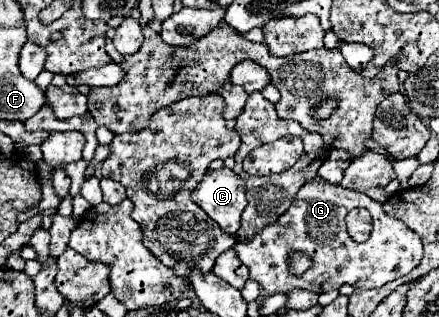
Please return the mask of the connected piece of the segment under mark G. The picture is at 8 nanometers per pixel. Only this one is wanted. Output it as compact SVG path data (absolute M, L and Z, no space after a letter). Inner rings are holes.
M320 176L298 190L292 206L276 222L264 226L252 238L238 240L234 250L240 262L248 266L250 278L258 280L264 296L292 292L296 288L322 294L340 288L342 284L352 284L354 288L378 288L408 274L422 260L422 242L418 240L418 234L400 220L388 216L380 202L360 190L330 184ZM352 208L366 208L372 216L374 230L364 244L354 242L346 232L344 218ZM294 252L308 254L312 260L312 266L302 276L290 272L290 256Z

